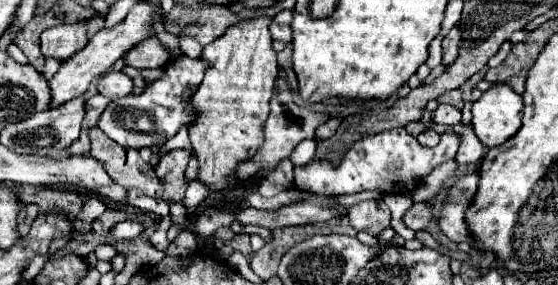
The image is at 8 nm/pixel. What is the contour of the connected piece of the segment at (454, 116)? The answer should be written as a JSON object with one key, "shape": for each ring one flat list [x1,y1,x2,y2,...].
{"shape":[[439,104,431,118,433,118,435,124,455,126,455,124,459,124,459,120,461,120,461,112,459,112,457,108,453,108,451,104]]}

